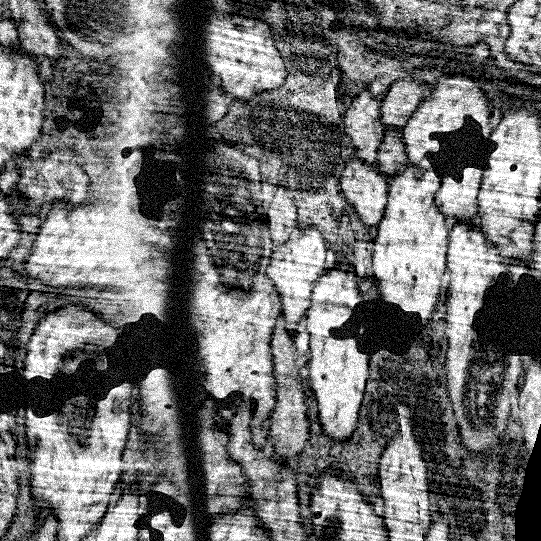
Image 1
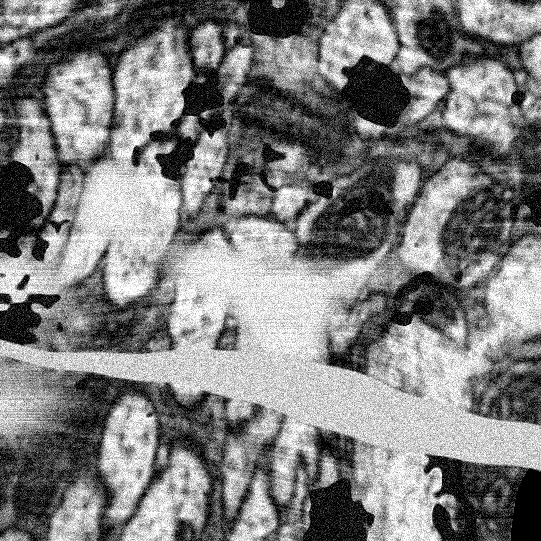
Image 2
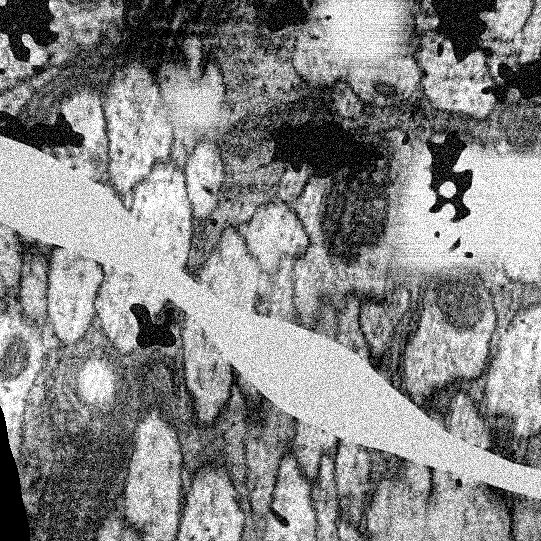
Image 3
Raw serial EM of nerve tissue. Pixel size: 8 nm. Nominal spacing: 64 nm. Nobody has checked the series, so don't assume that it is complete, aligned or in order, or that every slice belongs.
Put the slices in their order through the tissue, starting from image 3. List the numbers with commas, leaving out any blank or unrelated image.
3, 2, 1

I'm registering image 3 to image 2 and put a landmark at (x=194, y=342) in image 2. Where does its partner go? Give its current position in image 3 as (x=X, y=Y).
(x=205, y=410)

